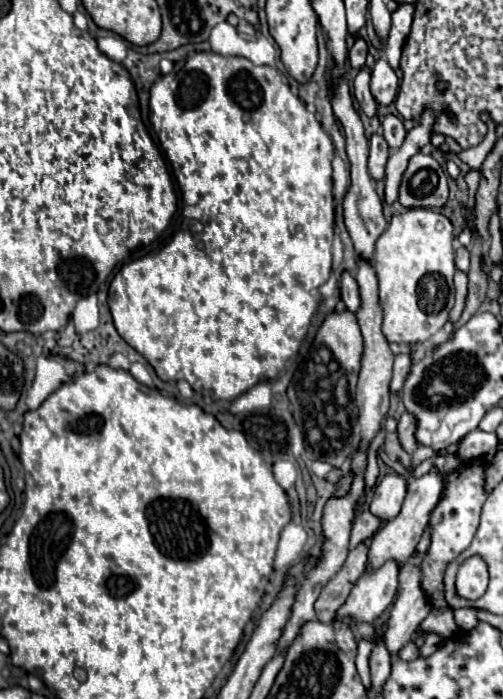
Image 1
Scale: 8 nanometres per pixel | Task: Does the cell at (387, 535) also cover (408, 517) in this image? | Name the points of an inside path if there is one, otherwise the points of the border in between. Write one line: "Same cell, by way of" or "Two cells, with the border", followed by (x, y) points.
Same cell, by way of (400, 531)

